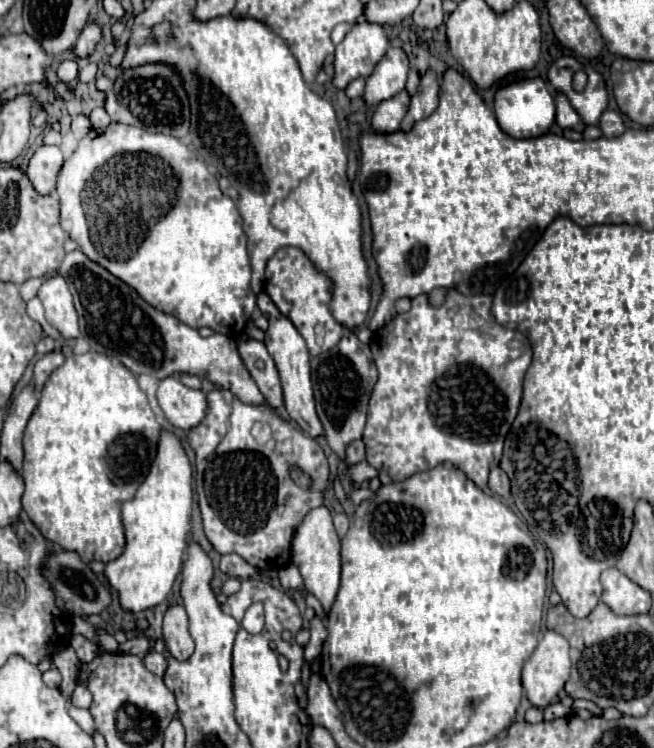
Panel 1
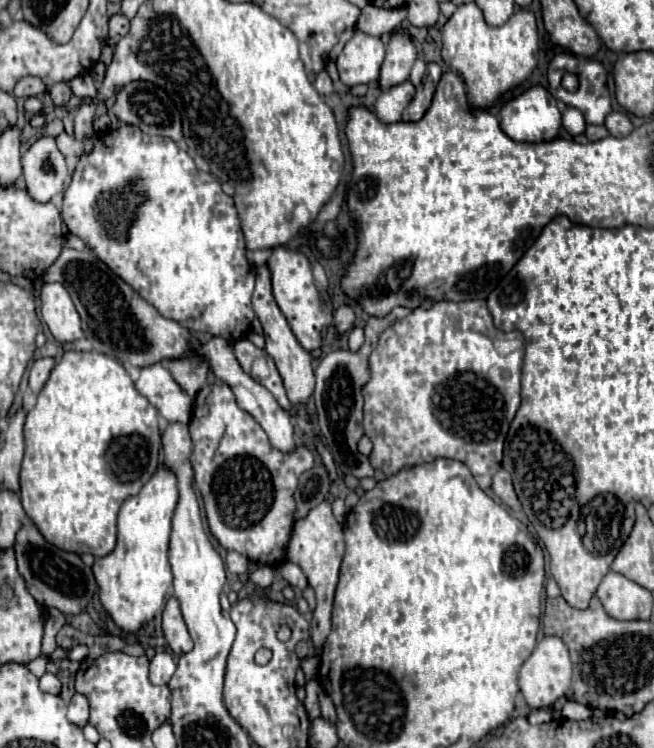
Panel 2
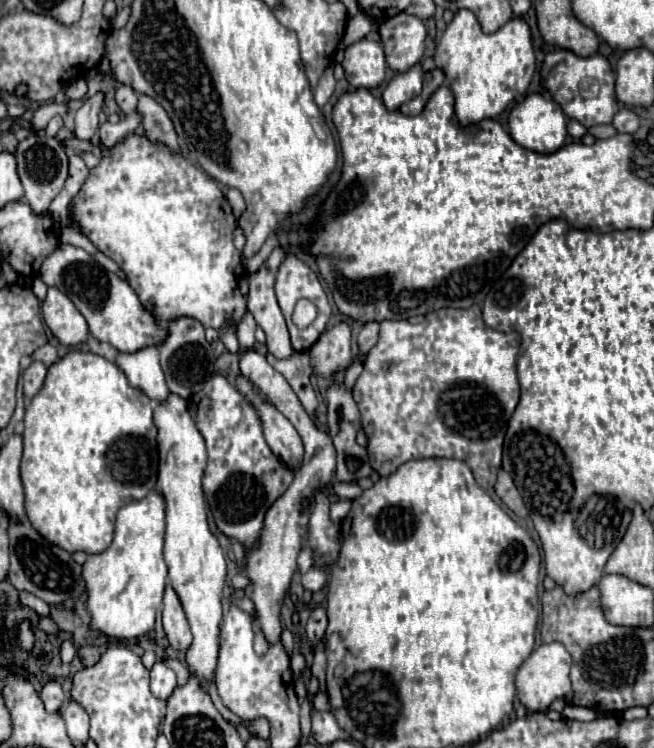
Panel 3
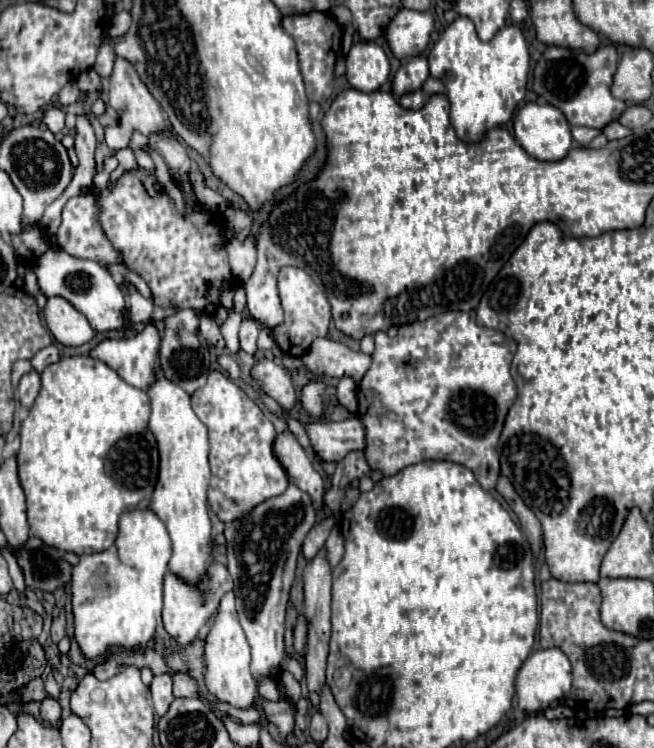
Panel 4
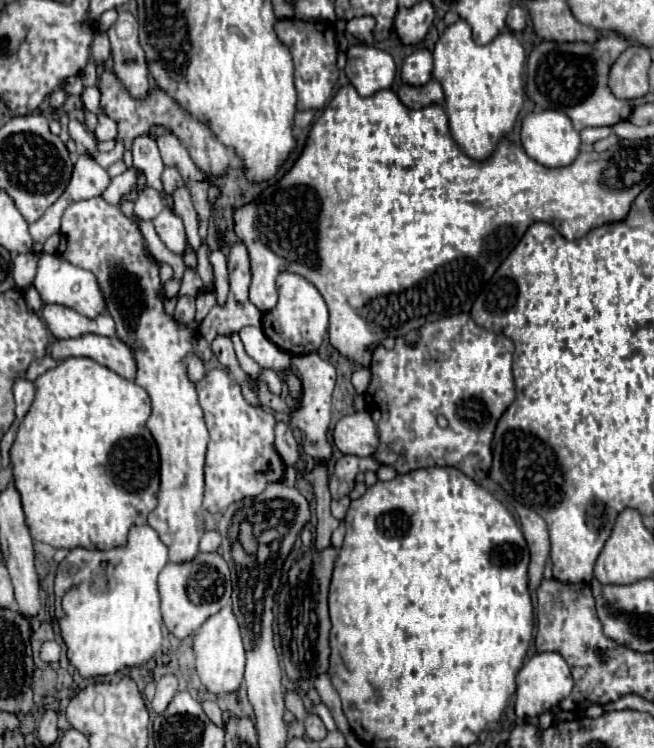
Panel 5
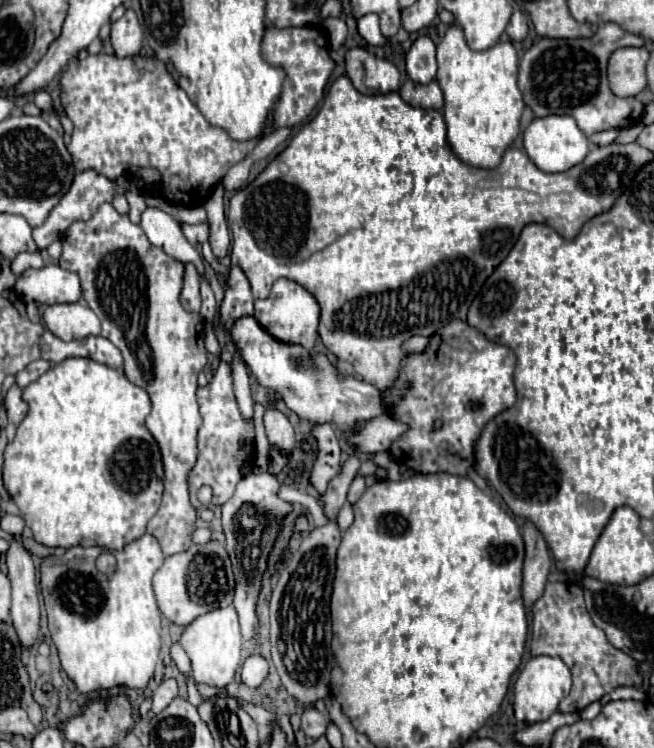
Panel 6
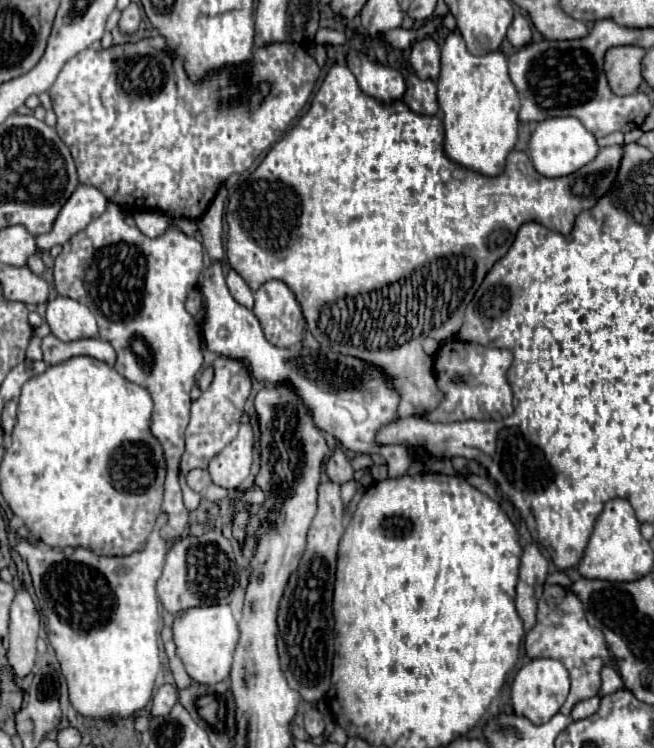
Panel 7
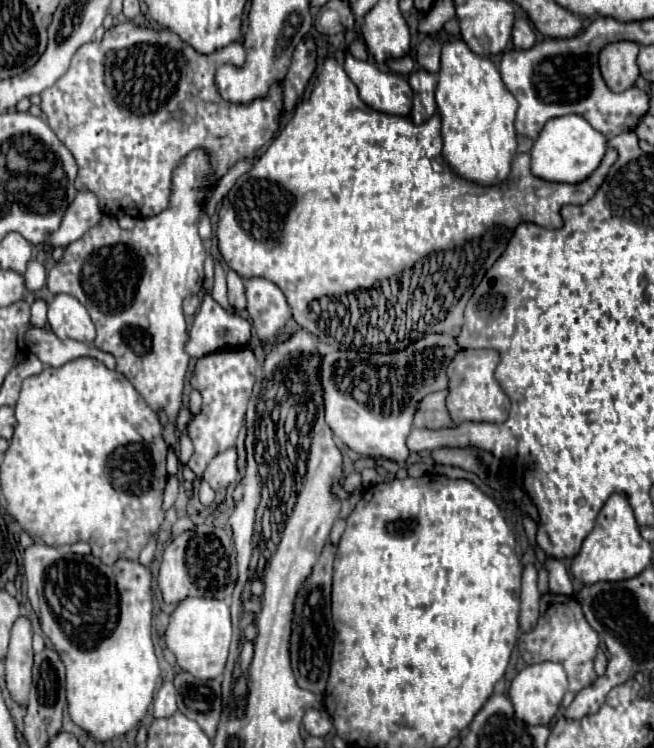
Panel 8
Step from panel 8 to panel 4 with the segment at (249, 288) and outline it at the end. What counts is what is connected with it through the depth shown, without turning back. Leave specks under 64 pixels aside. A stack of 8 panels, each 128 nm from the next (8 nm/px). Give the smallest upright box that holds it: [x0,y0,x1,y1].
[270,266,330,356]

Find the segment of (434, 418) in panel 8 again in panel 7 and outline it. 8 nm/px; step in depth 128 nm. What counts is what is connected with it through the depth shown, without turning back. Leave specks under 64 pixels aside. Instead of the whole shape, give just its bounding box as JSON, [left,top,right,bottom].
[226,64,622,418]

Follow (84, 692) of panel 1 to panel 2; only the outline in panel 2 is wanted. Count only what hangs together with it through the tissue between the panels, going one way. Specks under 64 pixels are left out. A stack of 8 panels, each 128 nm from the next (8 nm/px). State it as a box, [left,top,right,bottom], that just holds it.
[68,694,88,728]

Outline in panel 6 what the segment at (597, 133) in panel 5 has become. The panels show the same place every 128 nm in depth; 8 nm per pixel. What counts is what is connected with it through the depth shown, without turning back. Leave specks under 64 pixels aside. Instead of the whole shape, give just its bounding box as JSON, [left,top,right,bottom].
[590,130,618,146]

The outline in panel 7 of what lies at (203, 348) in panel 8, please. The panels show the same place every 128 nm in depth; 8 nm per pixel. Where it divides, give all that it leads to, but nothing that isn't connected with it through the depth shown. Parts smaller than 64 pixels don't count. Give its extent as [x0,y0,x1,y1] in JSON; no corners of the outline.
[200,262,412,476]

